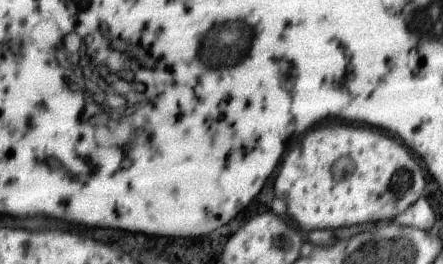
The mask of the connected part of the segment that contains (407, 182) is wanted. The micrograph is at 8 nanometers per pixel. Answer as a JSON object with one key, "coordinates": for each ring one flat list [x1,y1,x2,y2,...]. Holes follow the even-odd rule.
{"coordinates":[[335,123,315,127,303,137,303,175,301,143,287,153,287,161,279,163,273,191,276,198,286,201,286,214,293,223,303,231,311,231,391,219,401,215,421,195,423,187,423,171,401,143,381,137,375,129],[333,167,339,167,339,171,335,173]]}

